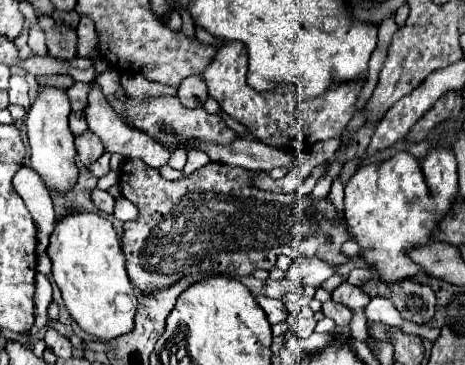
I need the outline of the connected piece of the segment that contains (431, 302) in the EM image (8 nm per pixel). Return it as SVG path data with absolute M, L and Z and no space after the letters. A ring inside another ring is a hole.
M366 280L360 286L370 298L384 296L390 298L404 320L410 320L418 326L428 324L436 312L436 296L430 286L418 284L414 280L402 280L394 284L382 284L378 280Z

